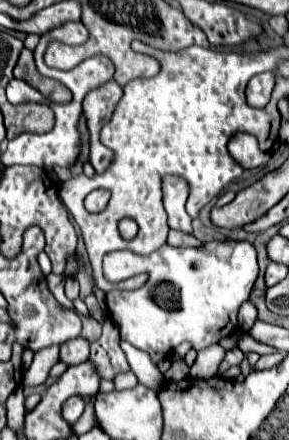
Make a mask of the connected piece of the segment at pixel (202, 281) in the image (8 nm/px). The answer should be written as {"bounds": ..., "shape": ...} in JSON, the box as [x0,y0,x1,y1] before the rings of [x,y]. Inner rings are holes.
{"bounds":[104,241,258,363],"shape":[[[210,241],[200,249],[164,243],[148,257],[130,251],[114,251],[104,257],[108,281],[118,283],[144,271],[150,275],[146,285],[136,291],[110,291],[106,303],[110,319],[120,329],[120,337],[150,353],[152,361],[158,363],[184,341],[190,341],[200,351],[236,331],[236,313],[254,287],[258,261],[248,241]]]}

